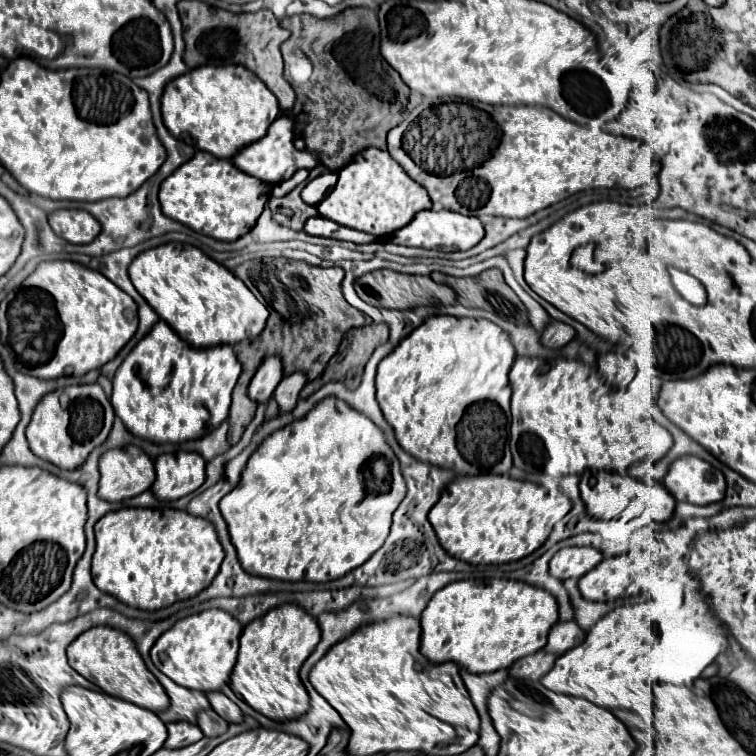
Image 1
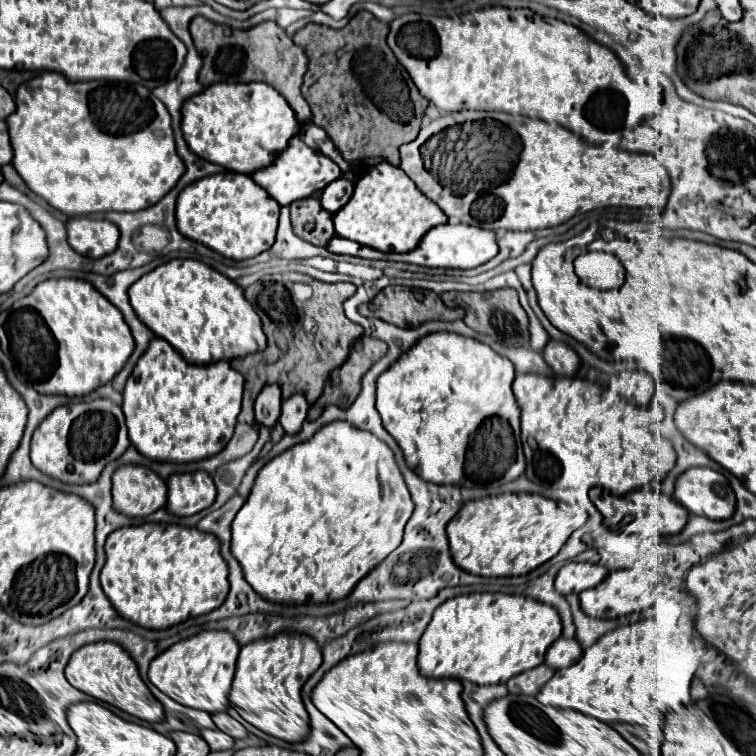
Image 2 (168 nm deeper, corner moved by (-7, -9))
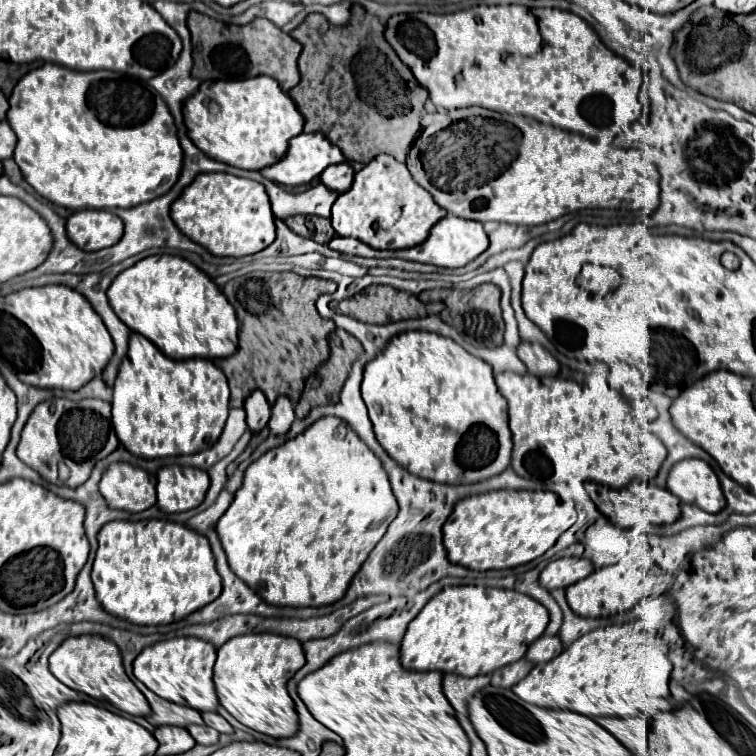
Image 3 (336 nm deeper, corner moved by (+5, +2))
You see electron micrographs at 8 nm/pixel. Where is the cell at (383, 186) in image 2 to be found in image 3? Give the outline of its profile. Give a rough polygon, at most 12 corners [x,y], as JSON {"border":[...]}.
{"border":[[380,154],[336,198],[338,236],[420,244],[444,216],[406,164]]}

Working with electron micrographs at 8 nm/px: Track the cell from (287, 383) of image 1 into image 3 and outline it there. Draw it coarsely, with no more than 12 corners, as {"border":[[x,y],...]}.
{"border":[[286,396],[272,406],[270,432],[284,434],[296,420]]}

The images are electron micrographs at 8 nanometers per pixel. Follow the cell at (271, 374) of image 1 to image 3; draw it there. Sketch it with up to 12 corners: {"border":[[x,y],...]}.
{"border":[[254,390],[246,404],[246,422],[260,432],[270,420],[270,404],[262,390]]}

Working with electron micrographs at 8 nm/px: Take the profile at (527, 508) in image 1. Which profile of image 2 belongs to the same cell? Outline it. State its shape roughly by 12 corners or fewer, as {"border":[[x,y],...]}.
{"border":[[530,493],[464,503],[448,523],[454,563],[526,575],[588,519]]}

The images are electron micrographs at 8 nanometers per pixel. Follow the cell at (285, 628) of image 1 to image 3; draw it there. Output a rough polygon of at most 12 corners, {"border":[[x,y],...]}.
{"border":[[234,636],[218,648],[220,704],[244,726],[288,738],[298,714],[286,682],[300,640]]}

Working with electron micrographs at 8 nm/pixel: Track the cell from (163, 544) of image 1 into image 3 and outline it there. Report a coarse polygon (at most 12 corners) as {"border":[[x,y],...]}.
{"border":[[114,520],[92,566],[98,602],[170,624],[220,596],[208,538]]}

